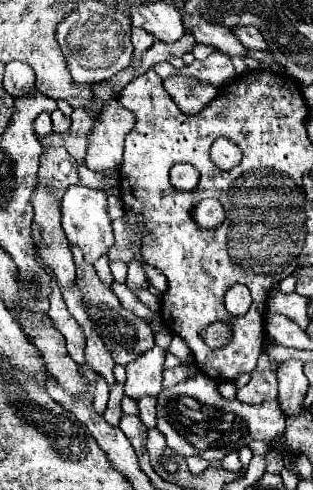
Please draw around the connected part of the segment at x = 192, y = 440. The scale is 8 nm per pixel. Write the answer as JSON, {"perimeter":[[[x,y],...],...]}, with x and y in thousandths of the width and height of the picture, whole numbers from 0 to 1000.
{"perimeter":[[[626,763],[505,804],[505,865],[498,873],[530,890],[537,910],[601,935],[639,931],[652,939],[709,939],[722,927],[792,910],[812,898],[869,902],[907,882],[907,841],[888,816],[837,824],[780,824],[767,816],[722,816],[703,808],[690,780],[658,763]]]}

